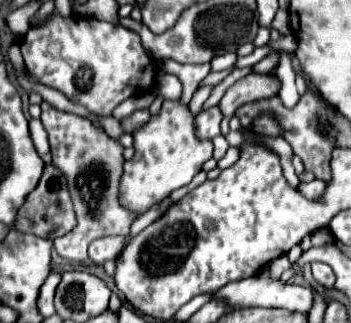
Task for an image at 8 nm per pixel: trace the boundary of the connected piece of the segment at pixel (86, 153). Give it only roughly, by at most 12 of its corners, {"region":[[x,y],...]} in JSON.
{"region":[[41,103],[53,165],[67,177],[77,227],[59,257],[127,237],[117,201],[123,147],[83,117]]}

